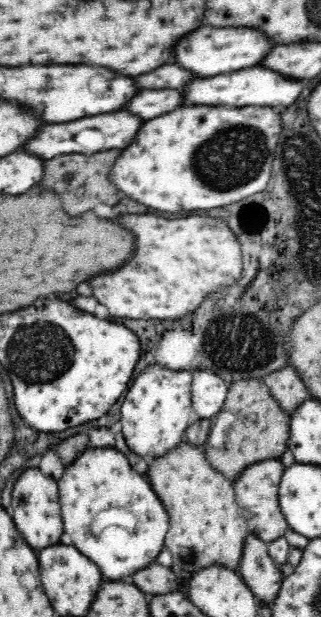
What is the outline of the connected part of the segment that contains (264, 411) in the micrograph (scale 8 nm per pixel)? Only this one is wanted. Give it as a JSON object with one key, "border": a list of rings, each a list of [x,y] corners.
{"border":[[[248,378],[246,381],[230,385],[222,410],[211,419],[211,430],[206,446],[203,448],[208,465],[221,472],[234,484],[246,468],[250,468],[260,461],[280,460],[288,450],[289,420],[290,416],[278,406],[264,382],[258,383],[258,381],[252,381]]]}

